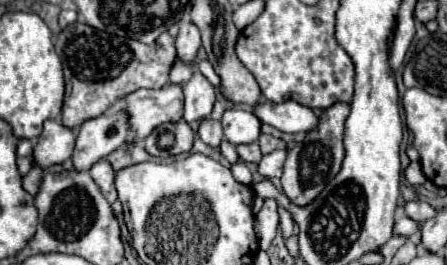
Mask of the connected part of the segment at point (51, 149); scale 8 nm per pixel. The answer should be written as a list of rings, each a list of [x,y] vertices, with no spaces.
[[[58,120],[46,122],[40,138],[36,138],[34,142],[32,166],[46,170],[54,164],[62,164],[72,156],[74,140],[76,140],[76,132],[62,126],[62,122]]]

